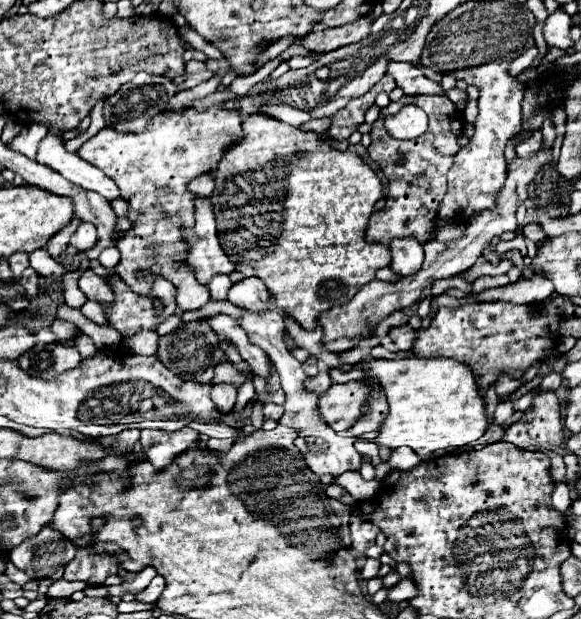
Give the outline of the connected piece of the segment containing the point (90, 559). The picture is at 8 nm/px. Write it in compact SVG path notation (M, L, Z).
M80 547L72 563L66 565L64 579L84 581L86 585L102 585L106 577L116 575L118 559L114 555L98 555L92 547Z

